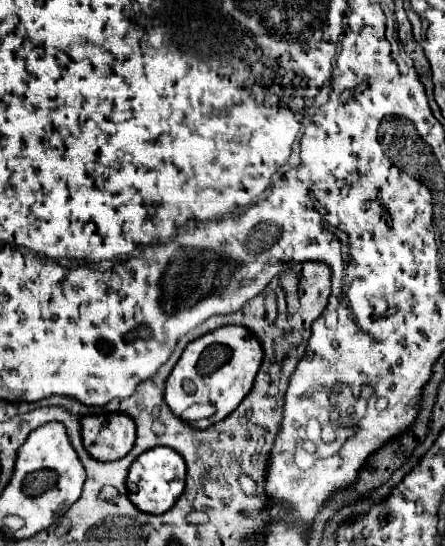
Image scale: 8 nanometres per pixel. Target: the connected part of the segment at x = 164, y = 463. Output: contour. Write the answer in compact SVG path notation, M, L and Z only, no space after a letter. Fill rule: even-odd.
M154 447L142 453L128 471L126 487L130 493L130 501L144 513L166 513L176 499L182 495L186 485L186 463L182 455L170 447Z

